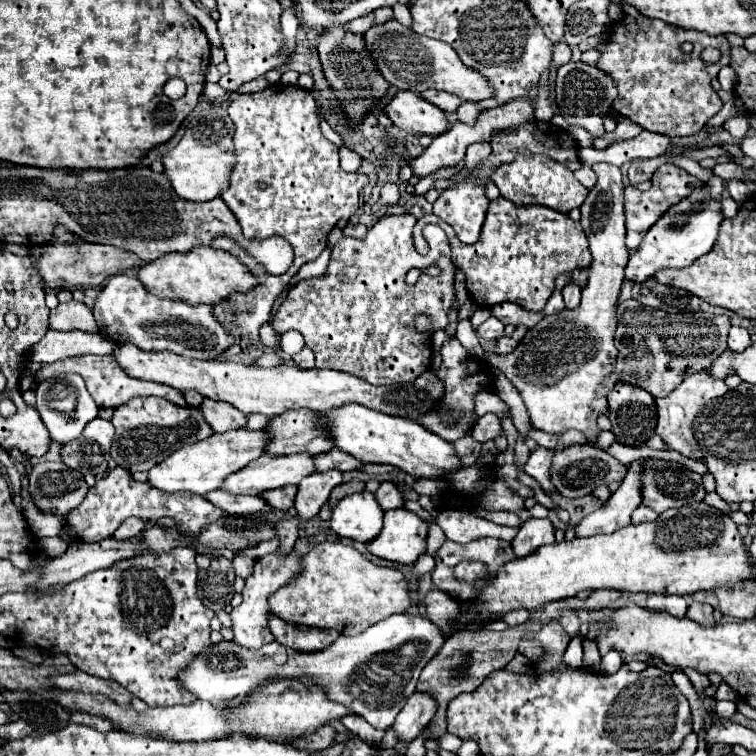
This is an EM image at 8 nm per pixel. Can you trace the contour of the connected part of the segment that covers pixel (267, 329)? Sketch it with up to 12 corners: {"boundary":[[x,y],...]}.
{"boundary":[[270,323],[260,329],[260,341],[268,349],[276,349],[280,335]]}

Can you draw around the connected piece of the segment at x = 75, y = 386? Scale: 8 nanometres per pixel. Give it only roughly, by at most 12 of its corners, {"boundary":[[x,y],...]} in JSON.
{"boundary":[[76,373],[42,381],[36,411],[50,439],[78,439],[98,407]]}

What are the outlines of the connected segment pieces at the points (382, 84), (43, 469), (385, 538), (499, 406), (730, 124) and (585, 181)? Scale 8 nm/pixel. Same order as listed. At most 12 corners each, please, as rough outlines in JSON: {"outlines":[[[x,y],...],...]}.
{"outlines":[[[342,27],[318,37],[330,87],[352,121],[388,89]],[[62,461],[32,467],[28,493],[66,521],[88,485]],[[404,507],[384,513],[366,549],[412,565],[426,551],[428,525]],[[488,389],[474,395],[476,415],[508,413],[506,403]],[[744,115],[724,123],[732,137],[744,139],[748,135],[748,123]],[[580,163],[574,175],[584,187],[592,189],[596,175],[590,167]]]}

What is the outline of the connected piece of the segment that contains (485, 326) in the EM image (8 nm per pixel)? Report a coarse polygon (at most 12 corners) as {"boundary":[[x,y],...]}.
{"boundary":[[488,319],[476,329],[482,339],[500,339],[504,325]]}

